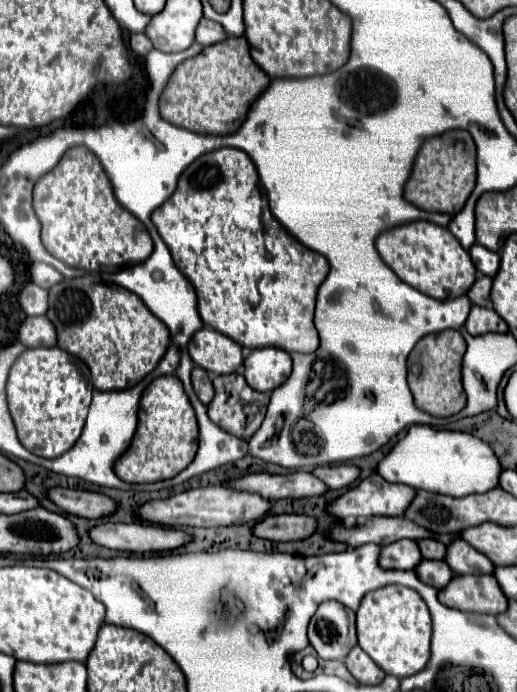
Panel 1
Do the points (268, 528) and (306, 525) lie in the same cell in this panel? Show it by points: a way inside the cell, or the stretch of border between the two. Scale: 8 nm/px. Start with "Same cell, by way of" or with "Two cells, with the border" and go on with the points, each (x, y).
Same cell, by way of (268, 530)

